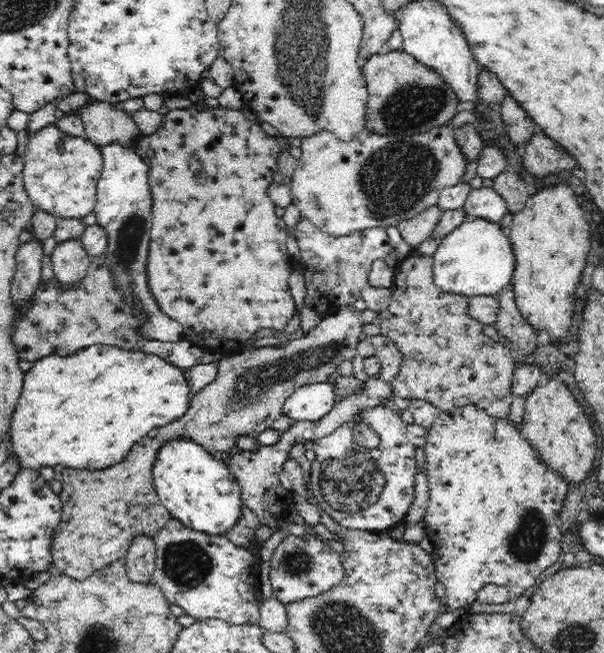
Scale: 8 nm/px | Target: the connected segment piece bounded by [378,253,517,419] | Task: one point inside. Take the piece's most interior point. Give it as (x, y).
(448, 360)

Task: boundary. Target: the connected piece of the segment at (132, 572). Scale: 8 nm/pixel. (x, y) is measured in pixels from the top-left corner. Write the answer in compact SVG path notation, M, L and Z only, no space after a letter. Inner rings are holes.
M144 533L135 536L123 558L131 582L148 584L152 581L155 570L155 542L153 537Z

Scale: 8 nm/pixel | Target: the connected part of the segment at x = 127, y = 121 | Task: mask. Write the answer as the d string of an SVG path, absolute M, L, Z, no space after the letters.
M94 101L78 110L77 114L85 127L85 140L98 148L114 143L134 147L142 137L131 113L119 110L112 103Z

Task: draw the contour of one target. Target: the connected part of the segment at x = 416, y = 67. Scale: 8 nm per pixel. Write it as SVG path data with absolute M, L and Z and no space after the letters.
M401 49L390 51L386 54L374 54L370 56L367 60L362 64L362 73L364 73L364 79L366 79L366 88L369 97L367 98L367 115L365 127L366 129L370 129L373 132L376 132L380 135L402 135L402 136L410 136L414 134L424 134L428 132L428 130L432 130L434 128L444 126L449 124L451 120L453 120L457 114L457 107L459 106L458 97L452 93L450 85L446 84L446 81L442 80L442 77L438 76L438 73L434 72L434 69L427 68L426 65L414 60L414 57L410 56L410 54L404 52Z

